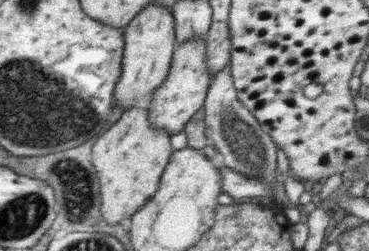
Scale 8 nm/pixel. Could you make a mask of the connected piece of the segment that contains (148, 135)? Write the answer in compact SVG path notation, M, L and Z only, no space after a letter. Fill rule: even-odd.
M135 107L131 111L123 112L119 121L112 125L102 135L93 146L92 160L97 171L102 193L103 193L103 217L117 225L125 217L133 217L144 205L158 192L162 183L163 175L170 163L171 156L174 155L174 145L172 135L167 130L159 129L150 122L149 109Z

